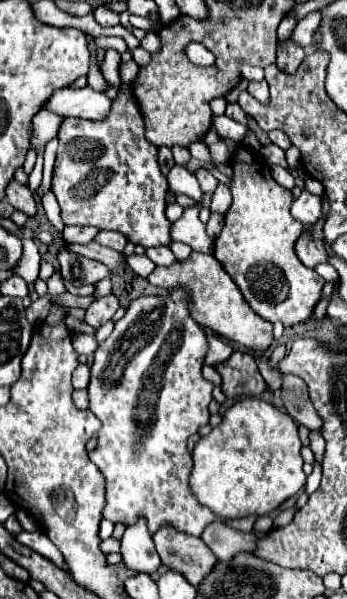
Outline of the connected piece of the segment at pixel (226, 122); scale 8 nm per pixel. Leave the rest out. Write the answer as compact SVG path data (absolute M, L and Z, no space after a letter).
M226 115L214 117L214 121L216 121L214 127L216 127L216 131L218 131L218 135L222 139L232 139L236 143L242 143L244 137L248 135L248 127L244 127L242 123L238 123L238 121L234 121L234 119L226 117Z

